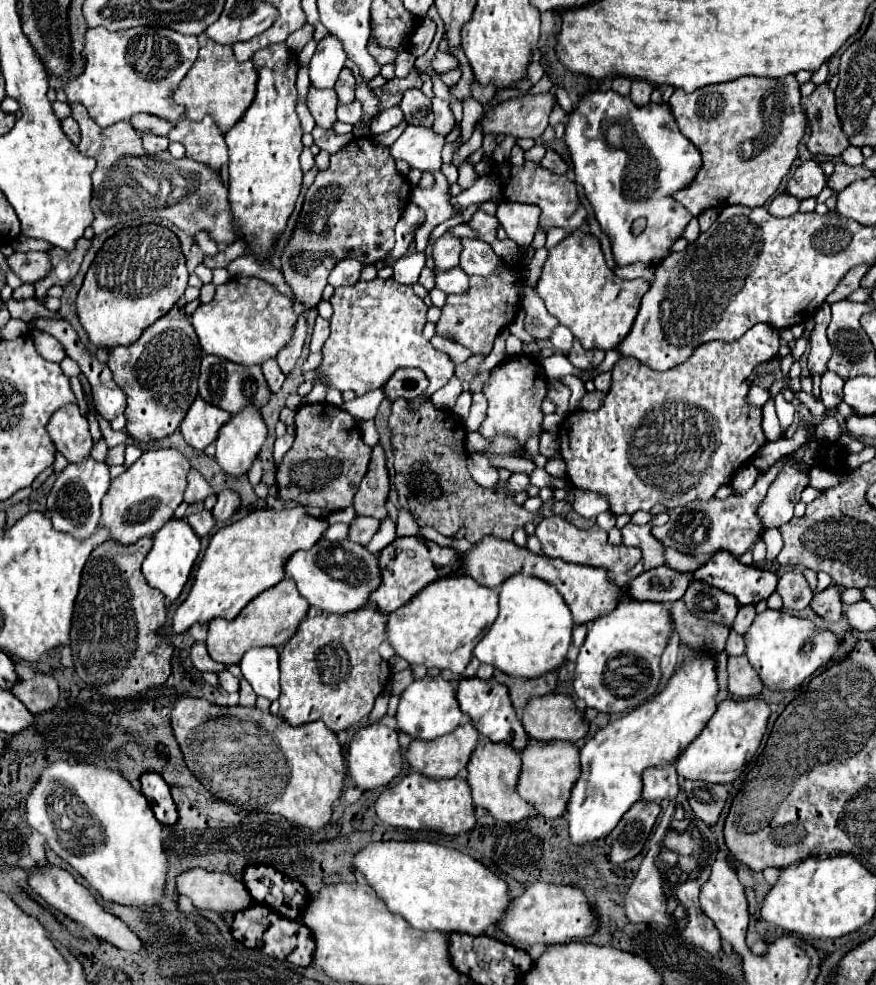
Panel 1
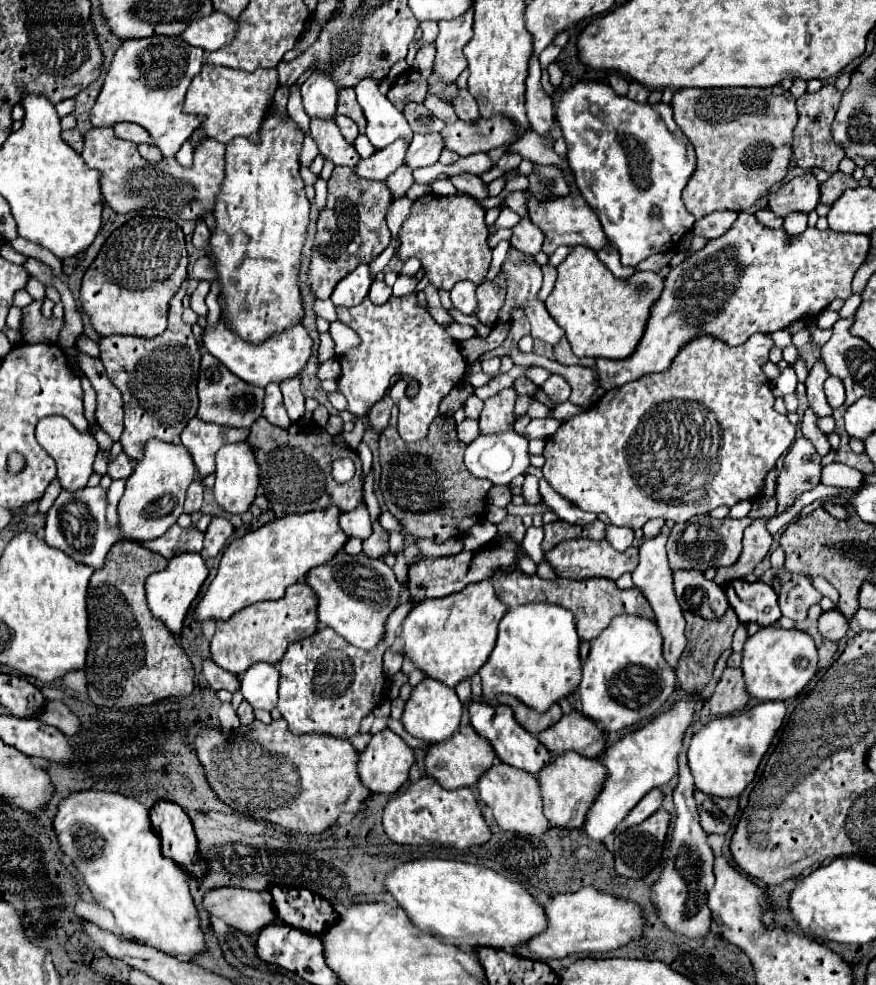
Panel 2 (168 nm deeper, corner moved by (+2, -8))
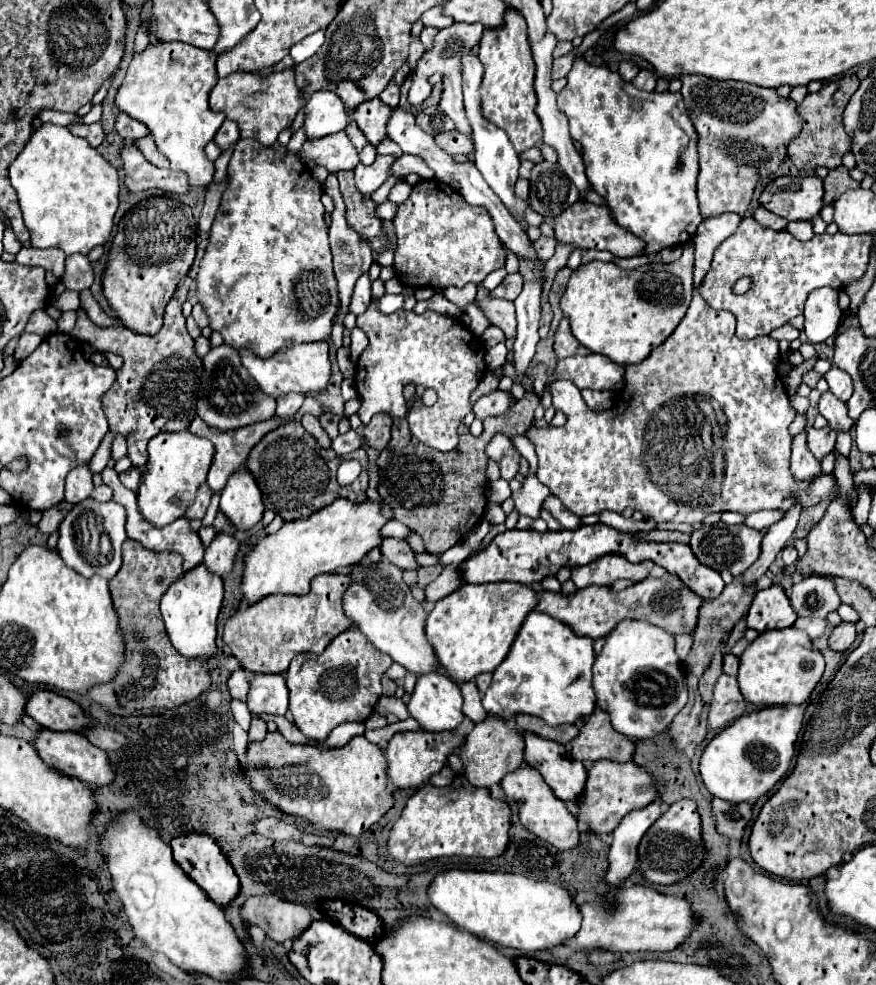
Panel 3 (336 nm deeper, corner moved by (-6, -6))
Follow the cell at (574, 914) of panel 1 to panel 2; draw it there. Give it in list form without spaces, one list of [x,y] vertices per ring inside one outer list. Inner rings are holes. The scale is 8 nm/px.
[[[585,886],[575,894],[555,896],[551,904],[545,904],[545,914],[549,918],[549,928],[527,942],[527,948],[543,960],[565,958],[569,954],[609,952],[639,940],[645,930],[641,906],[631,900],[599,892],[593,886]]]

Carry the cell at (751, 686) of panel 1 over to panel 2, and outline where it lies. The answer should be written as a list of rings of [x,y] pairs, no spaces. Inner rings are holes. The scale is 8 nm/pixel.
[[[725,668],[713,696],[709,698],[709,712],[713,716],[729,716],[745,710],[749,694],[745,690],[743,672],[739,668]]]

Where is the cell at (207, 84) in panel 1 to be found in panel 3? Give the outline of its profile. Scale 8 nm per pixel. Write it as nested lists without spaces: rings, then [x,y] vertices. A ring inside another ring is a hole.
[[[289,68],[281,72],[271,72],[269,76],[239,70],[231,76],[217,80],[215,88],[209,94],[209,106],[211,110],[223,112],[227,120],[237,122],[241,138],[255,138],[261,144],[271,146],[277,140],[277,134],[293,122],[295,114],[301,108],[301,98],[293,70]]]

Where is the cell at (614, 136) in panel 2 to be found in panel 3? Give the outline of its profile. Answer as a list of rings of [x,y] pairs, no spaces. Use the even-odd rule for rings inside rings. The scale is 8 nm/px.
[[[577,58],[567,74],[567,86],[557,94],[557,104],[569,118],[571,138],[583,146],[585,174],[593,190],[605,198],[615,222],[645,242],[645,254],[687,244],[689,238],[695,236],[703,216],[695,194],[699,172],[697,132],[685,112],[683,96],[679,92],[639,92],[607,66],[591,66],[583,62],[583,58]]]

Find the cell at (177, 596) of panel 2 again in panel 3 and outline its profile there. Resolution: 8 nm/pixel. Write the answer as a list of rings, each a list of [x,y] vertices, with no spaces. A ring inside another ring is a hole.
[[[197,564],[187,570],[175,584],[167,588],[161,598],[161,616],[169,634],[171,644],[179,654],[187,658],[209,658],[217,652],[215,634],[217,634],[217,616],[223,600],[223,580],[221,576],[207,570],[205,564]]]

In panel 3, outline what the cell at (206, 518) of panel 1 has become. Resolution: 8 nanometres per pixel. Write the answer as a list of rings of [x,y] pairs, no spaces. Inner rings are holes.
[[[107,466],[107,468],[101,472],[101,476],[103,476],[103,482],[105,482],[107,486],[111,486],[113,492],[115,492],[113,500],[119,502],[119,504],[123,504],[125,510],[127,510],[127,536],[129,536],[131,540],[137,540],[137,542],[141,542],[145,548],[151,548],[151,550],[155,550],[155,552],[177,552],[177,554],[181,554],[181,556],[183,556],[183,568],[185,568],[185,570],[191,570],[193,566],[197,566],[197,564],[203,562],[205,546],[203,546],[199,534],[191,530],[187,518],[179,518],[179,520],[175,520],[173,524],[169,524],[169,526],[165,526],[165,528],[155,528],[155,526],[151,526],[151,524],[147,524],[147,520],[143,520],[143,516],[139,516],[135,492],[123,488],[123,484],[119,482],[117,472],[115,472],[111,466]]]

